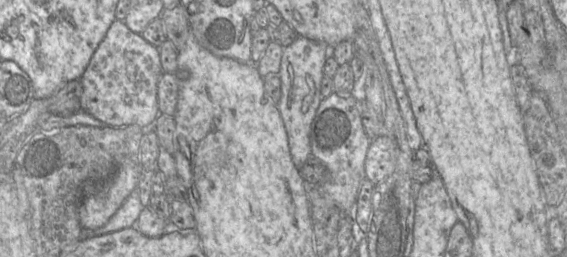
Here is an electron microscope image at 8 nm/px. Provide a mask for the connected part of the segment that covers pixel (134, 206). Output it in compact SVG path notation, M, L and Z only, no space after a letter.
M137 186L105 225L97 229L83 228L80 240L83 241L89 238L102 236L136 226L137 220L143 208Z

